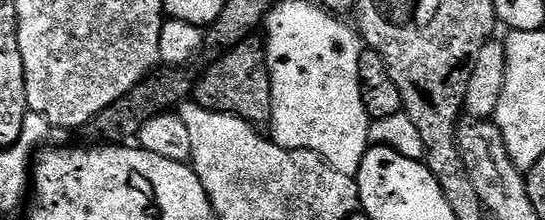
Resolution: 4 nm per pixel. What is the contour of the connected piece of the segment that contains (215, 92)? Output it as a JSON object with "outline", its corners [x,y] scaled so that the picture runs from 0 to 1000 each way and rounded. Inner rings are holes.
{"outline":[[[481,173],[442,186],[442,205],[413,236],[385,295],[389,305],[372,345],[363,345],[354,418],[356,464],[385,505],[433,523],[462,568],[495,564],[501,495],[497,336],[490,309],[490,218]]]}

